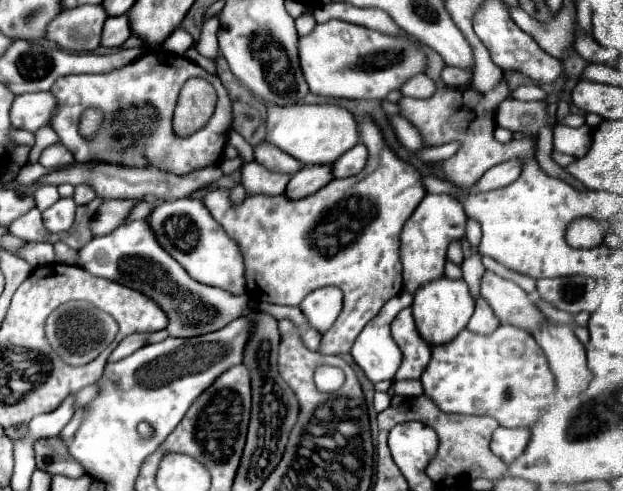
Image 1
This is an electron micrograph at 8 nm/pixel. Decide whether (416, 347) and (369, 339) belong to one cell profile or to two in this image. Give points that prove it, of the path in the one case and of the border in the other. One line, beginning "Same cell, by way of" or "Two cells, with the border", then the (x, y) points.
Two cells, with the border (394, 381), (395, 375), (402, 363), (402, 353), (391, 335), (390, 326), (401, 309), (411, 306)

